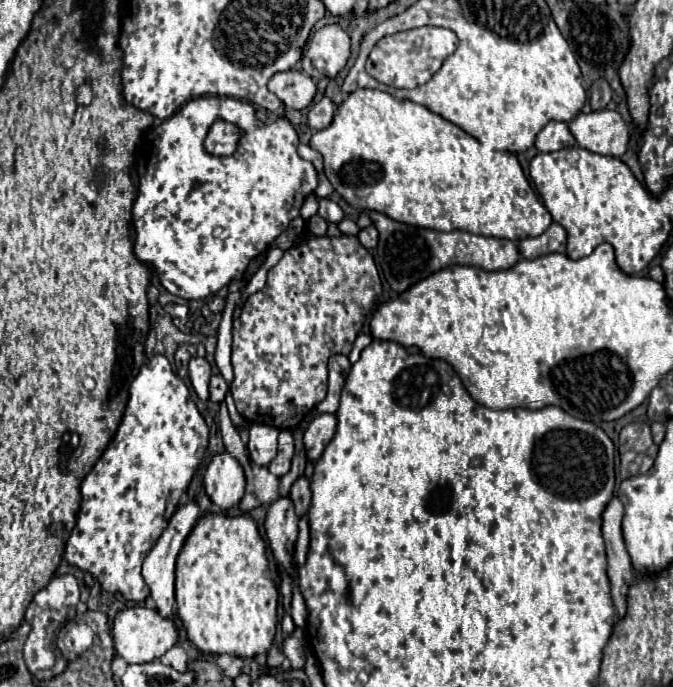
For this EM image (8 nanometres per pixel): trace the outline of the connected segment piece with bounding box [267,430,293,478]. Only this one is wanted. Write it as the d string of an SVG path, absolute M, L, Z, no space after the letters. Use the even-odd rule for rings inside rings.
M281 430L277 458L271 464L267 464L267 470L271 474L275 474L277 478L281 478L281 476L285 476L289 472L291 458L293 458L293 434L289 430Z

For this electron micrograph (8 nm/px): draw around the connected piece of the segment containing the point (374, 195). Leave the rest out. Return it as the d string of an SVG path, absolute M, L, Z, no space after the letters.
M361 88L349 94L349 98L337 108L333 122L311 136L309 146L321 152L325 176L333 188L351 208L361 212L381 212L397 222L419 228L443 232L467 230L513 242L539 236L553 222L551 214L525 178L515 154L489 152L473 136L439 114L433 114L429 108L381 90Z

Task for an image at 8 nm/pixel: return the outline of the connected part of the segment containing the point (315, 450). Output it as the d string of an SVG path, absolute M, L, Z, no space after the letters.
M321 414L309 424L309 428L303 434L303 444L309 462L315 464L321 458L325 446L331 442L335 434L335 426L337 426L337 418L333 414Z

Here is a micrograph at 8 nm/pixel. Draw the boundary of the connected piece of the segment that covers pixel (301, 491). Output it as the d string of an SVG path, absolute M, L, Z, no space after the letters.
M301 476L293 488L291 488L291 494L289 494L293 506L295 506L295 514L297 516L305 516L307 510L309 510L309 504L311 504L311 490L309 490L309 480L305 476Z

